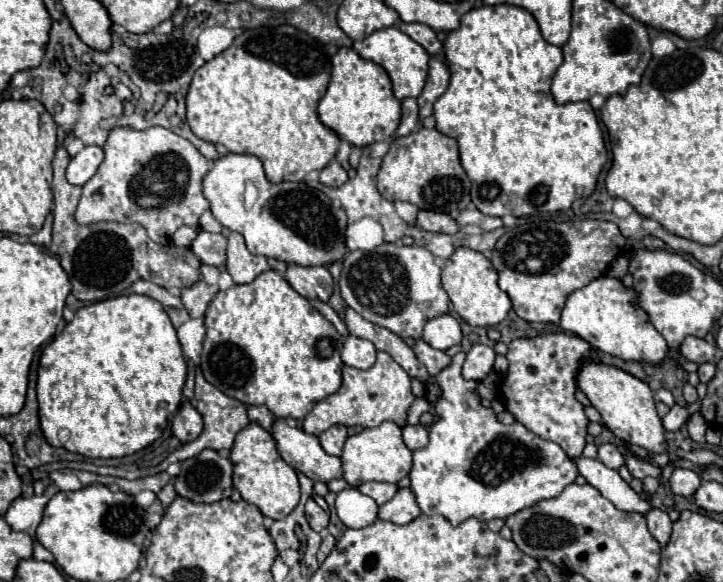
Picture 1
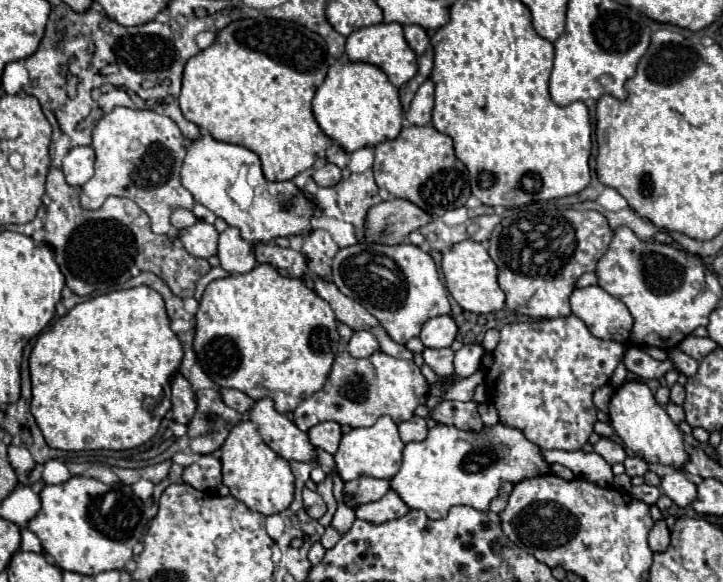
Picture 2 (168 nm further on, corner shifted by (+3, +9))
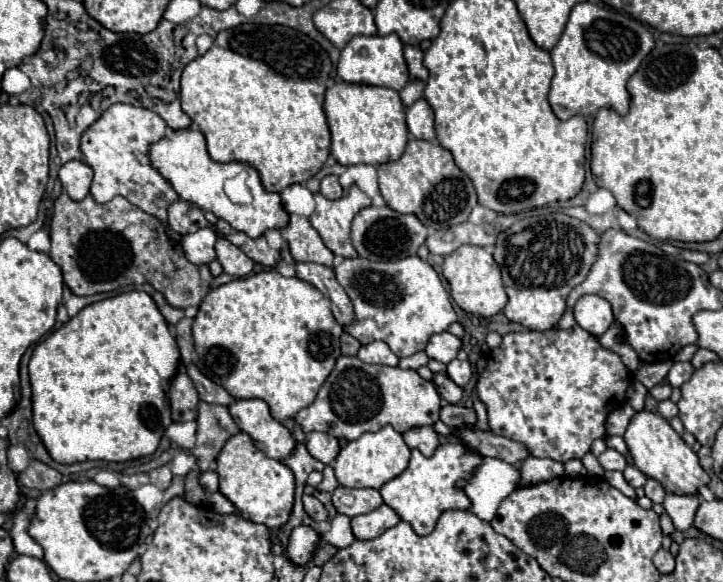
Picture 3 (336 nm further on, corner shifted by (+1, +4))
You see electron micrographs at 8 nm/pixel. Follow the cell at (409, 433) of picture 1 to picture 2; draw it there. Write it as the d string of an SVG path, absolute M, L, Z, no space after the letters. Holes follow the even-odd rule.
M414 416L412 420L400 424L400 438L402 438L404 444L422 442L426 438L426 434L428 434L428 424L426 424L424 418Z

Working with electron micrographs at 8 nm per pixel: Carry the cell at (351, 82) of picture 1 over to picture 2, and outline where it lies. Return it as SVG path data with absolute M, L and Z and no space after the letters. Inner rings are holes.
M338 60L328 70L324 84L316 90L312 108L324 134L338 142L344 152L354 152L366 146L374 148L380 142L398 138L402 130L404 112L398 100L398 88L392 86L388 76L372 64Z

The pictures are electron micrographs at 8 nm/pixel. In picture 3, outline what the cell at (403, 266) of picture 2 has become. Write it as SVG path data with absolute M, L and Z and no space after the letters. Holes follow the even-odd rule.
M418 255L380 263L364 257L344 259L334 267L334 273L356 313L356 321L346 331L362 345L380 339L396 357L408 357L422 351L430 335L446 331L456 321L450 295L442 287L438 273Z

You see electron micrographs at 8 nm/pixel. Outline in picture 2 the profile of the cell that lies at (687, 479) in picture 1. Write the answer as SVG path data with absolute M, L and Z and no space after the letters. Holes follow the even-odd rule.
M676 468L664 472L662 490L678 508L686 508L696 500L696 486Z

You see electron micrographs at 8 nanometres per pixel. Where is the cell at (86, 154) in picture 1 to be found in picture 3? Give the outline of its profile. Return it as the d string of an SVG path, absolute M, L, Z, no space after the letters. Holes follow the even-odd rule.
M72 159L60 167L62 187L74 201L80 201L90 193L92 179L94 179L94 171L84 161Z

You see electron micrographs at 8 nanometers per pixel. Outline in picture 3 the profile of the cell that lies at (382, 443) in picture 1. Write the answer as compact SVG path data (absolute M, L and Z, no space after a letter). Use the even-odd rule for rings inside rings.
M386 425L380 431L364 433L358 439L350 441L346 447L342 447L334 461L334 471L336 471L336 479L342 487L380 489L384 483L398 477L408 467L408 461L410 461L410 449L404 443L402 433L398 433L394 427Z

